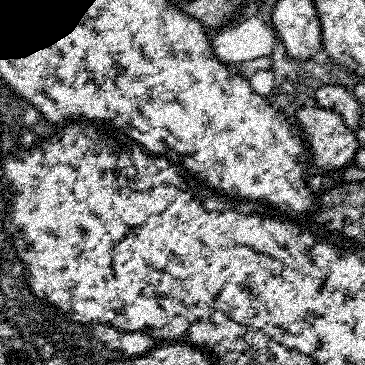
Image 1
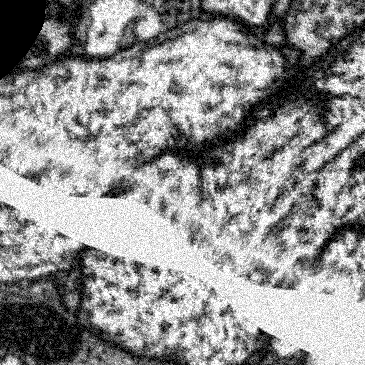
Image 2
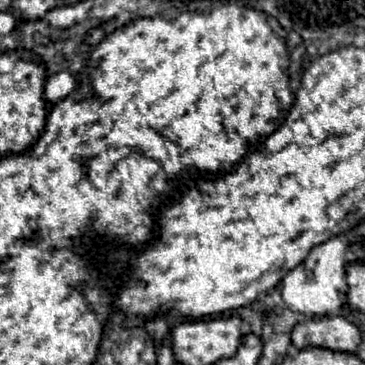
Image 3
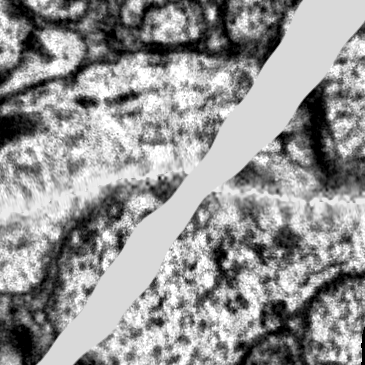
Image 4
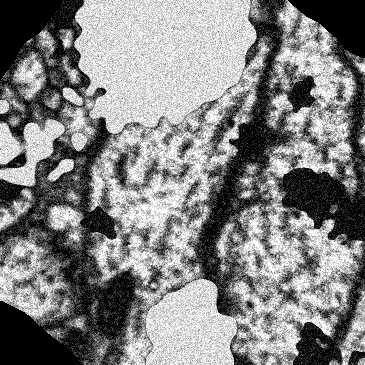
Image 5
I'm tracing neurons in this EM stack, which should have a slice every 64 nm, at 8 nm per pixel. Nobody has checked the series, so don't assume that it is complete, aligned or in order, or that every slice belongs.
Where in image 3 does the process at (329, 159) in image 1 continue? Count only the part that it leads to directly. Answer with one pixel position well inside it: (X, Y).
(199, 343)

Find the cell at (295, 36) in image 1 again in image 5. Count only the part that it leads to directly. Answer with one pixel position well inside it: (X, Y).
(0, 220)

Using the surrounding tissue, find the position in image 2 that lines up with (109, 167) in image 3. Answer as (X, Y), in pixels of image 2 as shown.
(273, 202)

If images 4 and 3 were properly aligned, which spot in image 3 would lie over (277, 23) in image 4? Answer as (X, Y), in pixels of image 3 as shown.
(96, 353)

